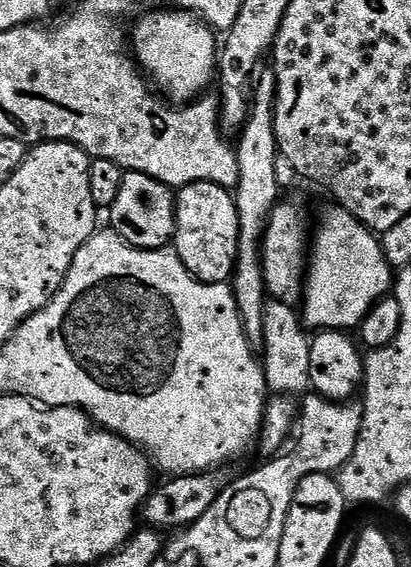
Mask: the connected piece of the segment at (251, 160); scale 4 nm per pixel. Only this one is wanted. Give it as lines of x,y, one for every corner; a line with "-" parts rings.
263,73
254,88
254,104
250,108
250,115
240,126
242,139
236,142
240,180
238,185
233,187
232,193
239,212
239,248
237,267
232,277
232,289
236,296
246,338
255,348
265,347
264,318
268,295
262,271
262,241
266,235
266,221
272,216
275,206
280,201
280,195
278,195
280,155
274,123
274,101
277,96
277,79
274,78
273,73

